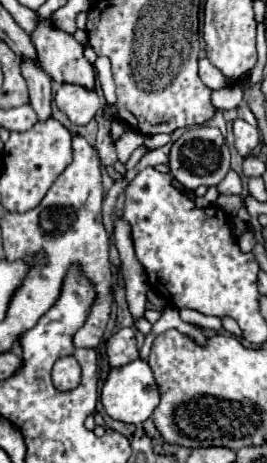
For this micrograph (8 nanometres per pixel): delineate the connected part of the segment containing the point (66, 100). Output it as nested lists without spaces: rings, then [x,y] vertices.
[[[64,83],[56,93],[56,105],[68,115],[74,125],[86,125],[98,113],[102,101],[96,89],[86,89],[76,83]]]

